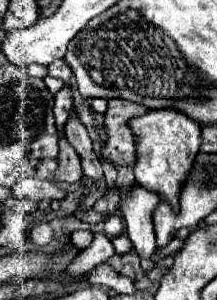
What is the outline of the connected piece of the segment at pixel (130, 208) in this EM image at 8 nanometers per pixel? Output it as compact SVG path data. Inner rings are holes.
M142 185L130 187L130 191L120 199L120 211L128 227L128 237L136 253L150 259L156 251L156 237L152 225L152 213L160 203L158 193L148 193Z

